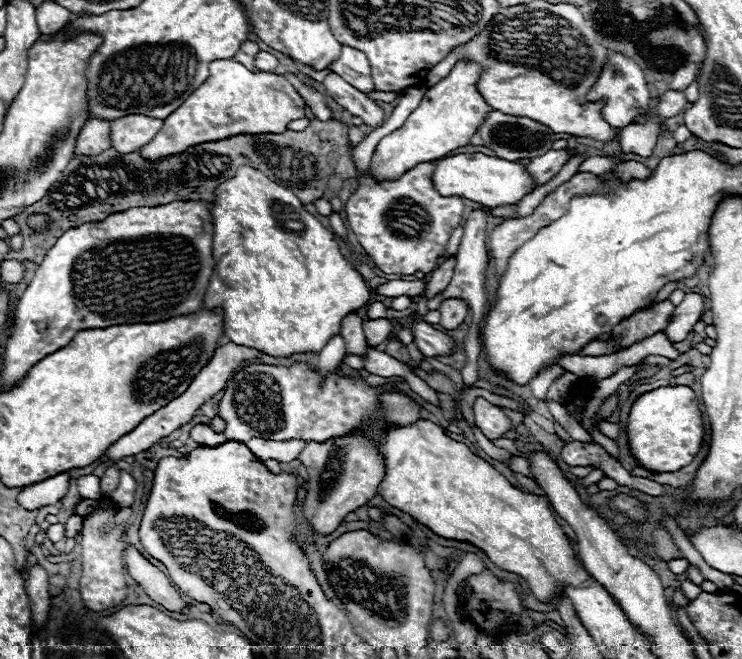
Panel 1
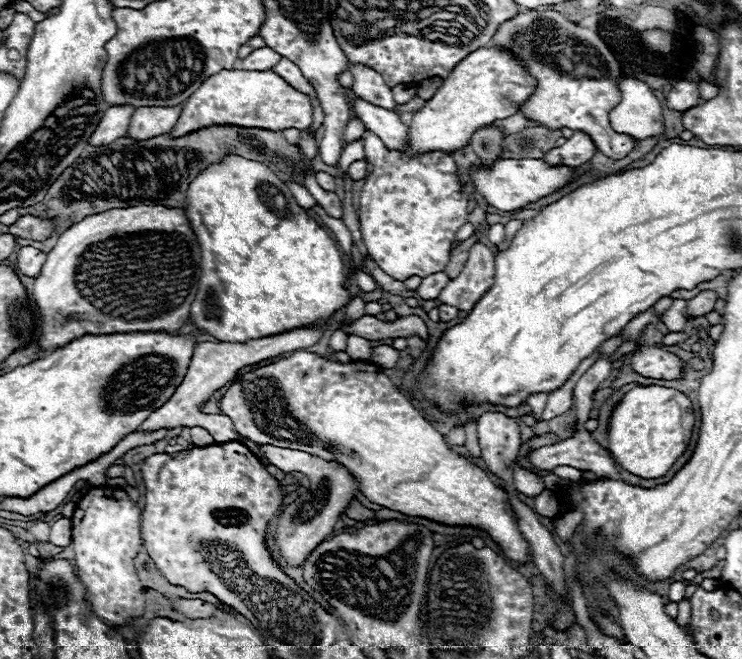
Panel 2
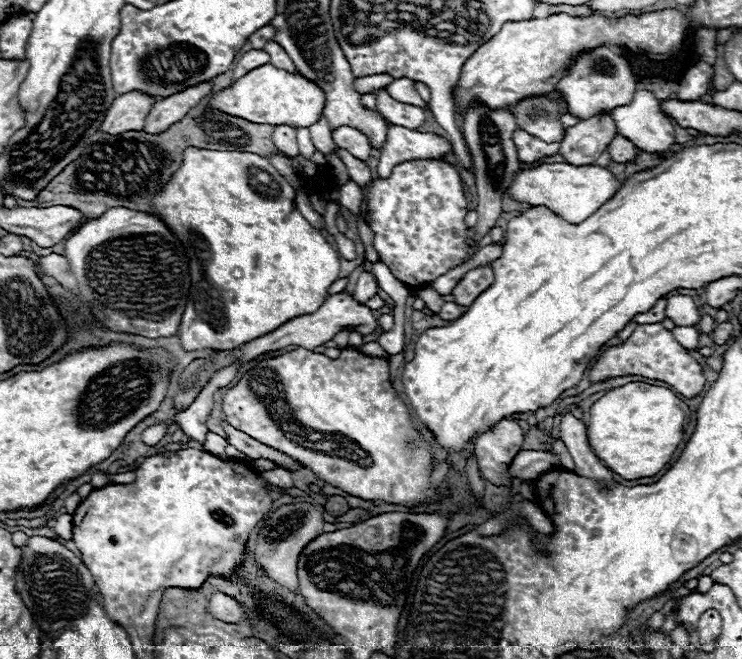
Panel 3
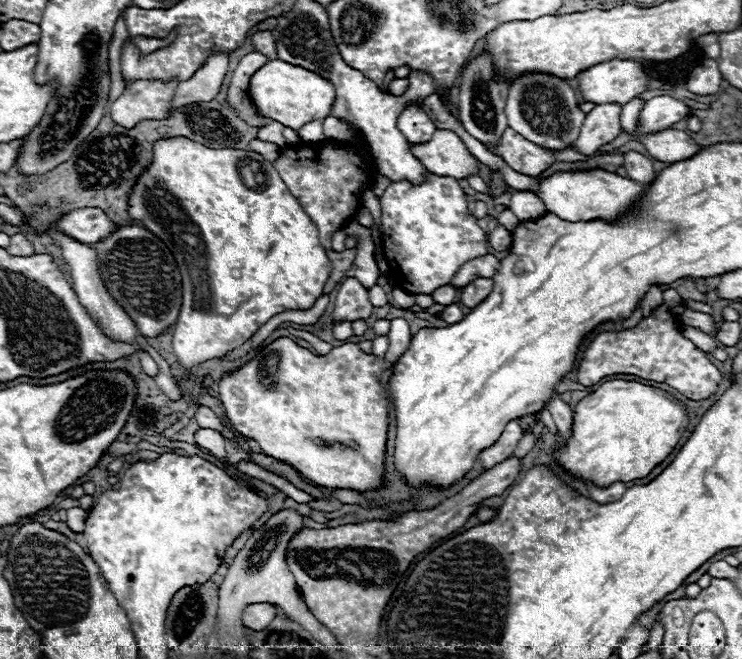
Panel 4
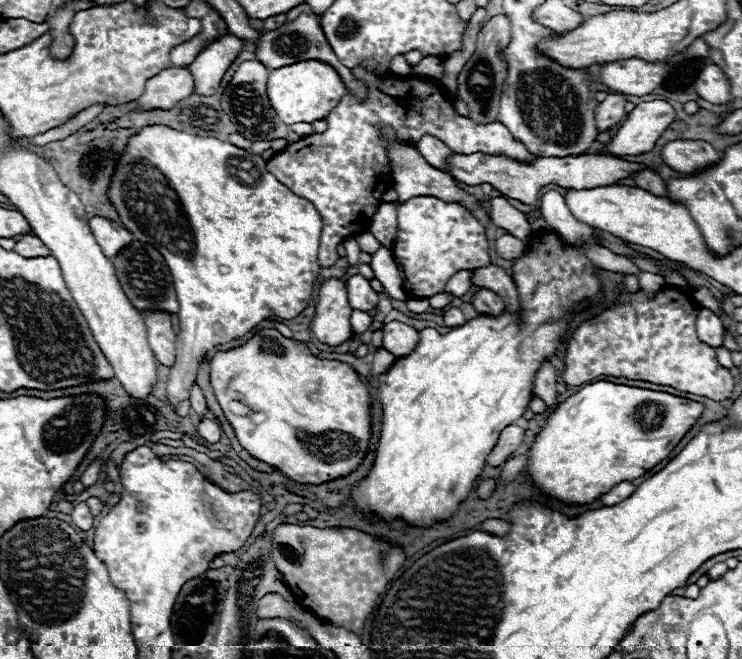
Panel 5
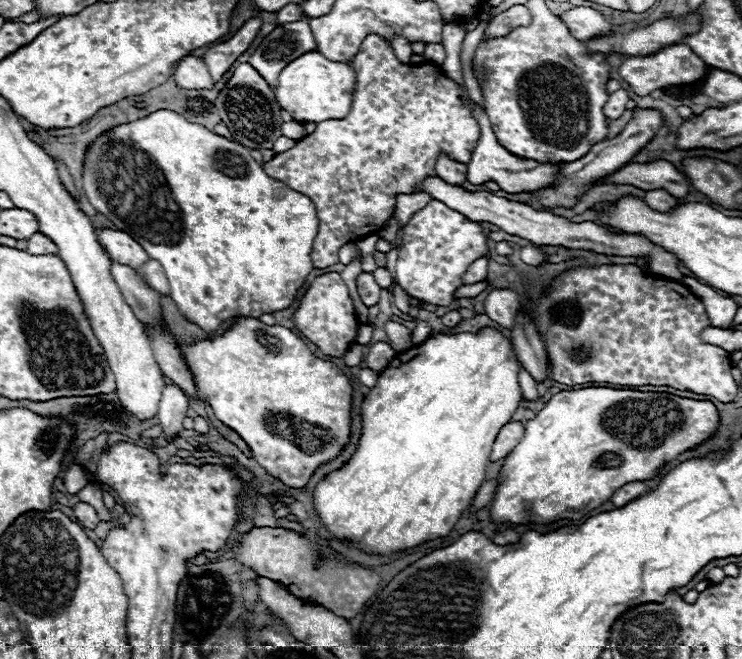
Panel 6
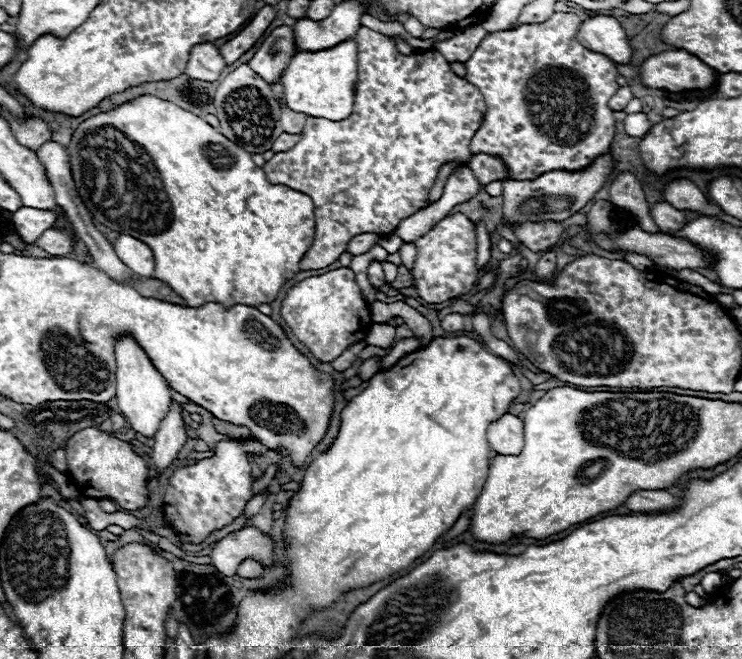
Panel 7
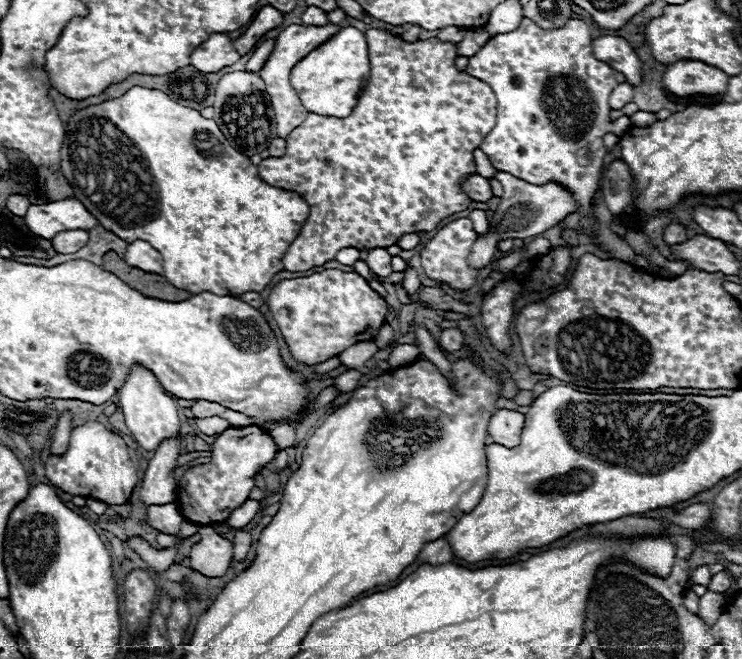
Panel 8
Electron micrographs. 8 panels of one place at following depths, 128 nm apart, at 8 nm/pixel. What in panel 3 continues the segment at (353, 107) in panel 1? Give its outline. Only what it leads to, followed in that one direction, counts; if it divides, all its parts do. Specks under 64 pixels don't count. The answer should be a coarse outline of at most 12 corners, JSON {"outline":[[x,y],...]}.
{"outline":[[390,124],[378,176],[406,160],[446,160],[452,144],[434,132]]}

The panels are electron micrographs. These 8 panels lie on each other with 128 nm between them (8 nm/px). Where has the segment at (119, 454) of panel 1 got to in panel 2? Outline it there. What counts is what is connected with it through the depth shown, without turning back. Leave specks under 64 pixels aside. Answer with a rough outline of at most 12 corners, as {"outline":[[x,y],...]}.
{"outline":[[330,322],[194,348],[172,398],[140,430],[202,426],[218,444],[236,428],[200,402],[244,366],[314,346]]}

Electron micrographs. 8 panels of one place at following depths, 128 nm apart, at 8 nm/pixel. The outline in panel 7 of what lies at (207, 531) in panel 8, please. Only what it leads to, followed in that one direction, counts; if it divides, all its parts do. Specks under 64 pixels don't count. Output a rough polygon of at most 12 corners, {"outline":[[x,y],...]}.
{"outline":[[254,528],[232,532],[214,544],[212,566],[234,576],[254,556],[270,566],[270,538]]}

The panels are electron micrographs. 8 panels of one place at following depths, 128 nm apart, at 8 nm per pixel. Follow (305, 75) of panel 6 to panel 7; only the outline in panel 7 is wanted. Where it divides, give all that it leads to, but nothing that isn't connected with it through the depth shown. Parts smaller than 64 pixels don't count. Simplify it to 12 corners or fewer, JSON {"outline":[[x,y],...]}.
{"outline":[[354,38],[296,54],[282,76],[294,112],[352,114]]}

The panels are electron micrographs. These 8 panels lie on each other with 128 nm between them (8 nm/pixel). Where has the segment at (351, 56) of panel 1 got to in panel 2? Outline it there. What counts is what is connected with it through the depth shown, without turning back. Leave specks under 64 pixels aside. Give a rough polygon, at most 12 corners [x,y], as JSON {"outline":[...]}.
{"outline":[[348,66],[352,94],[394,112],[398,104],[378,72]]}

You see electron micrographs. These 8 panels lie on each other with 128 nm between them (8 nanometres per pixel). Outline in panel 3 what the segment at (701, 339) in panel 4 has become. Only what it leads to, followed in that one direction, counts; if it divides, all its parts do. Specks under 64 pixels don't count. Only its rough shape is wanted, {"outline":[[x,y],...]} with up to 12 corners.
{"outline":[[676,326],[674,338],[684,348],[698,348],[700,332],[694,326]]}

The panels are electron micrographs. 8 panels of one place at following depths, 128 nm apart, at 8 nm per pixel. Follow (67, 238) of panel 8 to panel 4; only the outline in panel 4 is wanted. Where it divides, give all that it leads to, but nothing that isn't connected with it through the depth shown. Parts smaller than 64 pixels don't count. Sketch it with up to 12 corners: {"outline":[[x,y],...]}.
{"outline":[[22,234],[10,238],[6,250],[12,256],[36,254],[32,242]]}

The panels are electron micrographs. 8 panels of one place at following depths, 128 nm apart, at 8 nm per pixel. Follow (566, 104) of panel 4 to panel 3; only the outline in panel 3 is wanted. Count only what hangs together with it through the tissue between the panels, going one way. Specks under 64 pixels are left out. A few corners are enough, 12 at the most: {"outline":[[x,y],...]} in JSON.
{"outline":[[548,94],[512,108],[516,128],[562,142],[566,104]]}

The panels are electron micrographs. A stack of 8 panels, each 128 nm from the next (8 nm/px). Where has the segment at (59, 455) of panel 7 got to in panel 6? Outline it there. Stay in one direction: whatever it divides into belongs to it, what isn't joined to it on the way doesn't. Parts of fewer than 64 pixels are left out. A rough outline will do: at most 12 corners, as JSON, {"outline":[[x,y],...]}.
{"outline":[[78,464],[66,468],[70,494],[78,494],[88,484]]}

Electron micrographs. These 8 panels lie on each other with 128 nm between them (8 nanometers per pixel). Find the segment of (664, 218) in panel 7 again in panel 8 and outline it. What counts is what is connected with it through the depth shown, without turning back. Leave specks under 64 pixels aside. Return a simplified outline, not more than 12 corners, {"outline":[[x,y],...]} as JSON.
{"outline":[[670,224],[664,230],[668,246],[688,240],[684,226]]}

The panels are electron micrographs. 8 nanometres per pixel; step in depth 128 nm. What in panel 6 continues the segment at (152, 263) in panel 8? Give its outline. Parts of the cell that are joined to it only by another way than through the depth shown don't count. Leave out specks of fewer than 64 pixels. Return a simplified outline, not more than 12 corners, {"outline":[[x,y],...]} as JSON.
{"outline":[[100,230],[98,240],[120,264],[140,268],[148,254],[126,232]]}

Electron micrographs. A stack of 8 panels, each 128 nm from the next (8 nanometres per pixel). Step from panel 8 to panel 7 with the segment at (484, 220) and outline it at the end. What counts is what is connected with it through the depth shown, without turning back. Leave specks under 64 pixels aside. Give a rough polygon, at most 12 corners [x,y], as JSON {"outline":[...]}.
{"outline":[[476,222],[478,268],[490,262],[490,234],[484,222]]}

